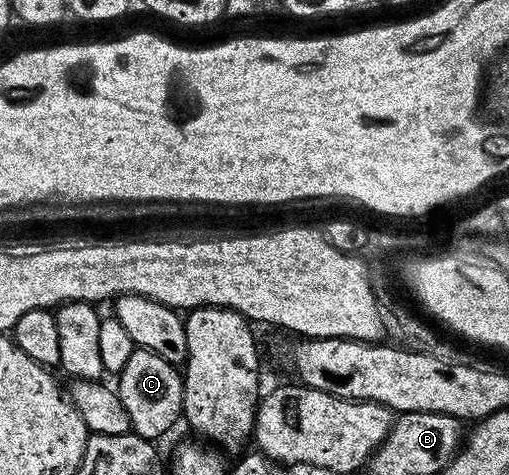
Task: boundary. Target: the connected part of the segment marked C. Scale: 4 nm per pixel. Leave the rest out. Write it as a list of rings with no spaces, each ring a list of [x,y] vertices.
[[[134,348],[131,359],[127,359],[127,367],[116,374],[115,388],[123,407],[127,411],[127,419],[132,432],[156,442],[176,421],[180,422],[185,407],[185,383],[178,366],[167,359],[155,355],[146,349]]]

